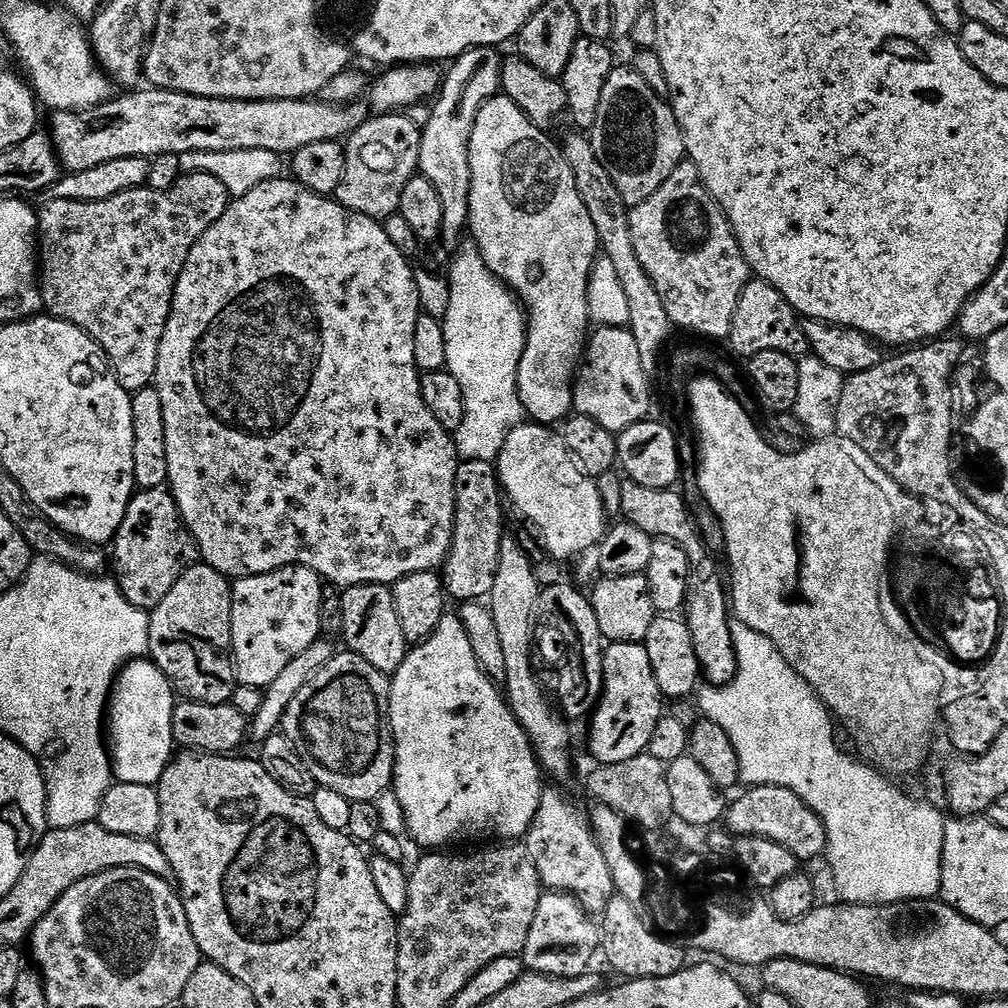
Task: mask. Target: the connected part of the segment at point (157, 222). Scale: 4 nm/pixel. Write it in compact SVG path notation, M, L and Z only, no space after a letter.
M189 172L180 177L180 180L174 187L165 192L150 190L149 188L135 188L126 190L122 194L114 194L114 198L106 198L102 202L74 202L73 200L54 200L49 199L48 205L38 212L38 264L42 269L42 275L39 277L40 293L44 295L44 308L53 316L60 320L70 322L78 326L88 335L94 343L99 344L100 348L108 357L108 363L112 365L112 371L116 373L118 382L129 394L149 387L155 381L156 367L158 366L158 350L162 342L164 328L168 325L168 319L172 313L172 296L176 293L176 283L186 266L186 258L190 258L190 250L226 214L230 203L230 197L226 186L218 182L213 174L205 172Z

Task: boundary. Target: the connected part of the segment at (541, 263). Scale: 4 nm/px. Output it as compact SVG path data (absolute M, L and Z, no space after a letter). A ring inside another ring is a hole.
M497 94L487 100L478 114L478 122L474 122L474 134L470 134L470 218L467 231L473 236L474 247L480 251L486 266L495 276L516 293L517 299L527 313L527 340L521 356L521 364L517 372L517 392L521 398L527 419L545 426L556 426L573 415L572 386L576 379L576 369L584 359L584 349L590 335L590 317L588 315L588 283L592 277L592 266L601 255L602 249L598 230L594 230L594 222L590 218L590 210L586 210L586 202L582 202L582 194L578 194L578 186L574 182L574 174L566 162L561 145L552 141L553 137L538 127L510 98Z

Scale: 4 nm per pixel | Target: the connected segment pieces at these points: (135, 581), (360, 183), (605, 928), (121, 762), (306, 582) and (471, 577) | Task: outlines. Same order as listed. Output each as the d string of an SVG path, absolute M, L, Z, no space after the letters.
M167 487L146 488L133 495L126 518L122 518L122 526L111 545L110 560L116 563L114 579L126 602L145 610L156 608L158 602L174 590L174 582L178 582L178 578L197 563L196 539L184 525L176 499Z
M411 115L372 116L357 132L347 137L344 144L346 174L334 194L337 204L381 222L399 213L402 190L406 190L406 182L417 175L420 166L422 128L408 116Z
M613 896L602 914L602 956L625 981L645 980L646 978L670 978L686 966L685 949L672 944L656 932L649 921L638 918L634 906L626 898Z
M151 659L131 660L120 669L106 709L106 743L112 758L112 774L119 783L159 785L174 755L176 739L172 733L172 719L177 703L178 696L172 684Z
M279 568L257 576L242 576L232 584L232 654L239 683L266 689L302 650L321 639L320 615L325 585L322 577L309 568Z
M464 460L457 463L456 525L452 531L452 549L442 569L444 591L456 602L483 601L491 597L494 574L498 574L498 550L502 550L502 538L506 535L503 503L500 474L493 461Z

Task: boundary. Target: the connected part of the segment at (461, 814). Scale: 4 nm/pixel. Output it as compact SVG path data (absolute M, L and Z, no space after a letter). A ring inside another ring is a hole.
M446 614L442 618L442 622L438 622L438 630L434 630L434 634L430 634L430 638L426 638L423 644L415 645L409 651L408 656L402 662L402 666L398 666L398 670L391 673L390 687L388 690L388 720L392 724L392 743L396 746L396 771L394 773L394 791L398 794L398 802L402 802L402 814L406 814L406 826L408 827L407 835L413 836L418 843L424 847L424 850L444 850L455 840L476 840L479 836L497 836L495 839L500 842L516 842L521 838L527 837L530 826L534 822L534 814L538 814L538 806L540 805L540 793L542 791L542 783L540 784L540 776L542 777L542 769L539 760L536 759L535 752L532 751L532 742L528 735L522 730L522 726L516 721L516 715L512 713L512 709L508 707L508 701L502 695L501 689L492 683L490 677L478 666L478 658L474 658L474 649L470 646L470 638L466 638L466 626L462 626L459 615Z

